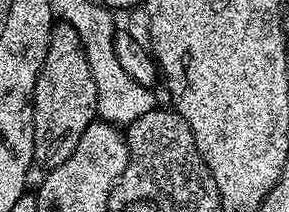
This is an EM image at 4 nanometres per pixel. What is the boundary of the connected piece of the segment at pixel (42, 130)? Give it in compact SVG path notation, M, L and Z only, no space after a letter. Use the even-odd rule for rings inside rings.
M58 20L49 36L47 55L43 67L35 79L33 92L33 159L36 168L48 171L71 156L79 147L83 131L97 117L95 79L91 79L91 67L79 39L79 31L71 23Z

